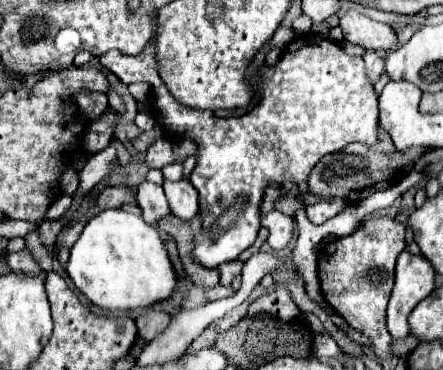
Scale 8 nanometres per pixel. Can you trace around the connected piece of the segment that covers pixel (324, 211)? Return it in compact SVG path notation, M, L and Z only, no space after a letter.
M333 198L333 200L323 200L307 206L307 218L313 224L323 224L325 220L341 214L347 208L347 202L343 198Z

